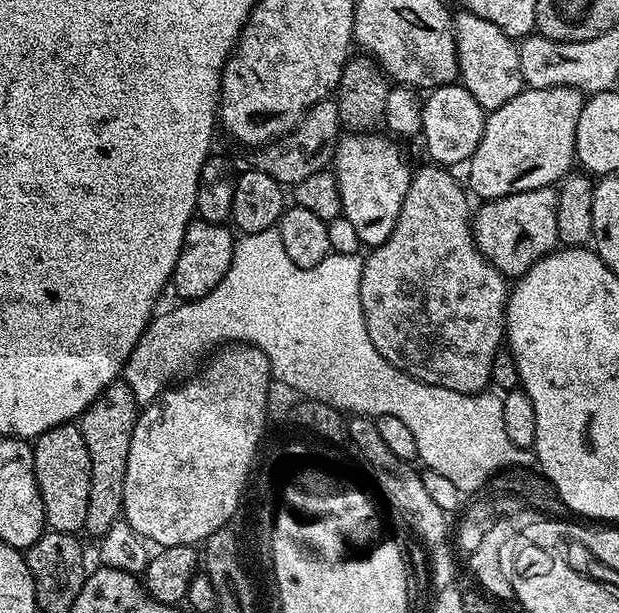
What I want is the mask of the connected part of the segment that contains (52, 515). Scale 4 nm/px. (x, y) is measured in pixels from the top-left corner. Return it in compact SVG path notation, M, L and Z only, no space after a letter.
M78 423L53 426L45 430L45 434L34 437L31 453L46 527L53 532L82 533L85 510L89 510L91 475L89 474L89 449L85 446L85 438L81 438Z

